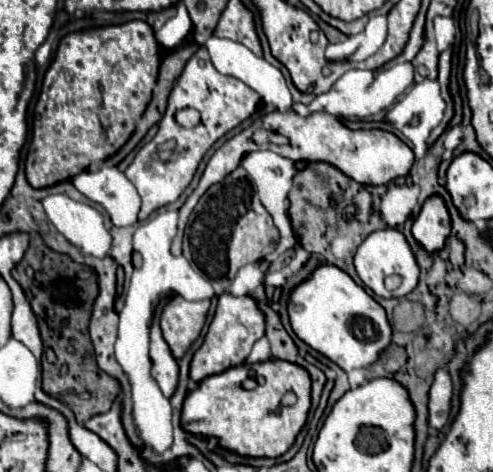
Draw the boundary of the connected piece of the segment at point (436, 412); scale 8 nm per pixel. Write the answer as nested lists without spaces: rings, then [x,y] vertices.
[[[438,370],[436,378],[430,388],[430,426],[432,428],[444,428],[450,416],[450,402],[452,402],[452,378],[448,370]]]

